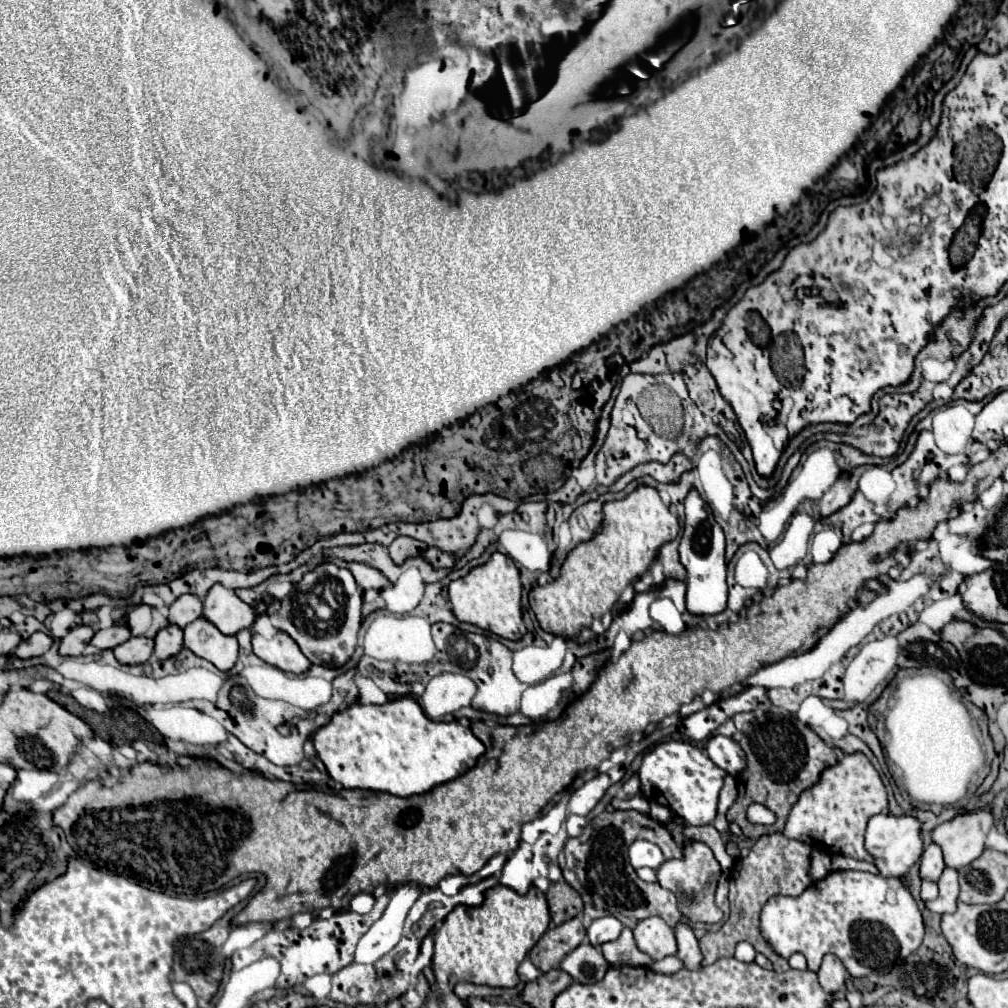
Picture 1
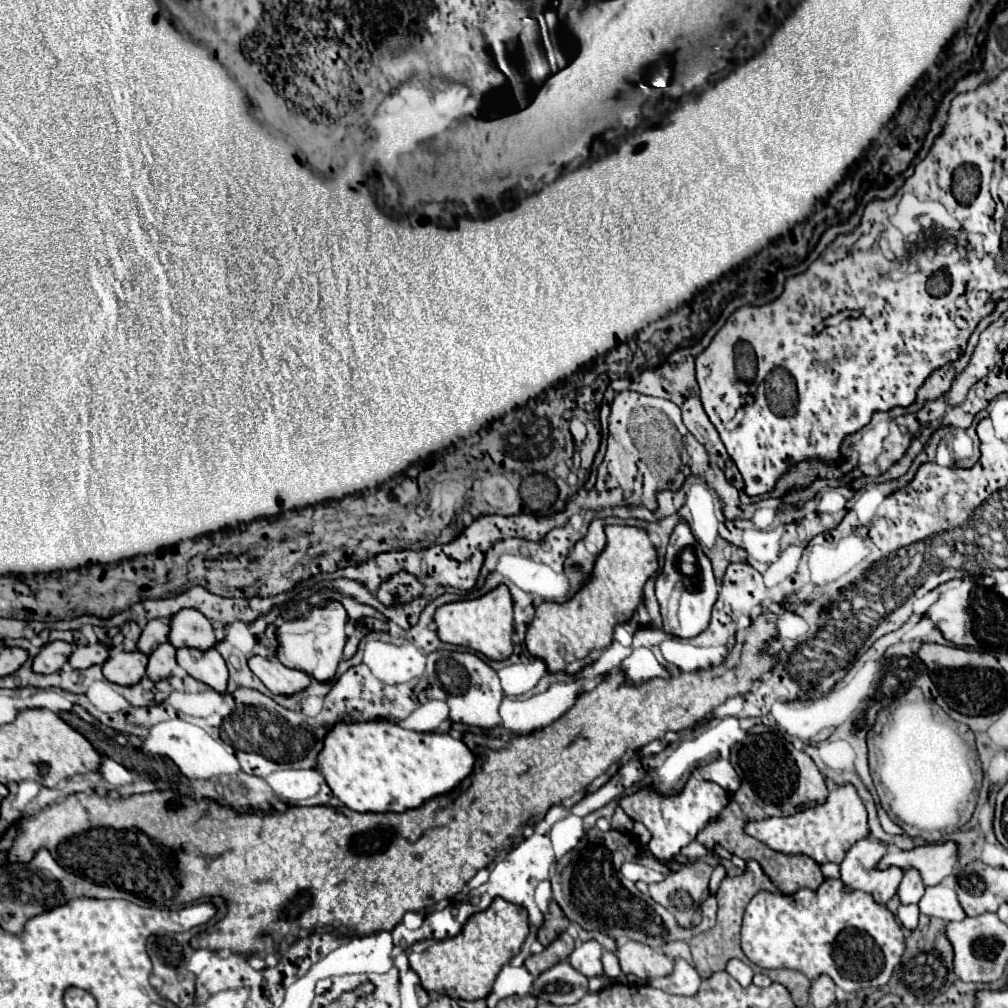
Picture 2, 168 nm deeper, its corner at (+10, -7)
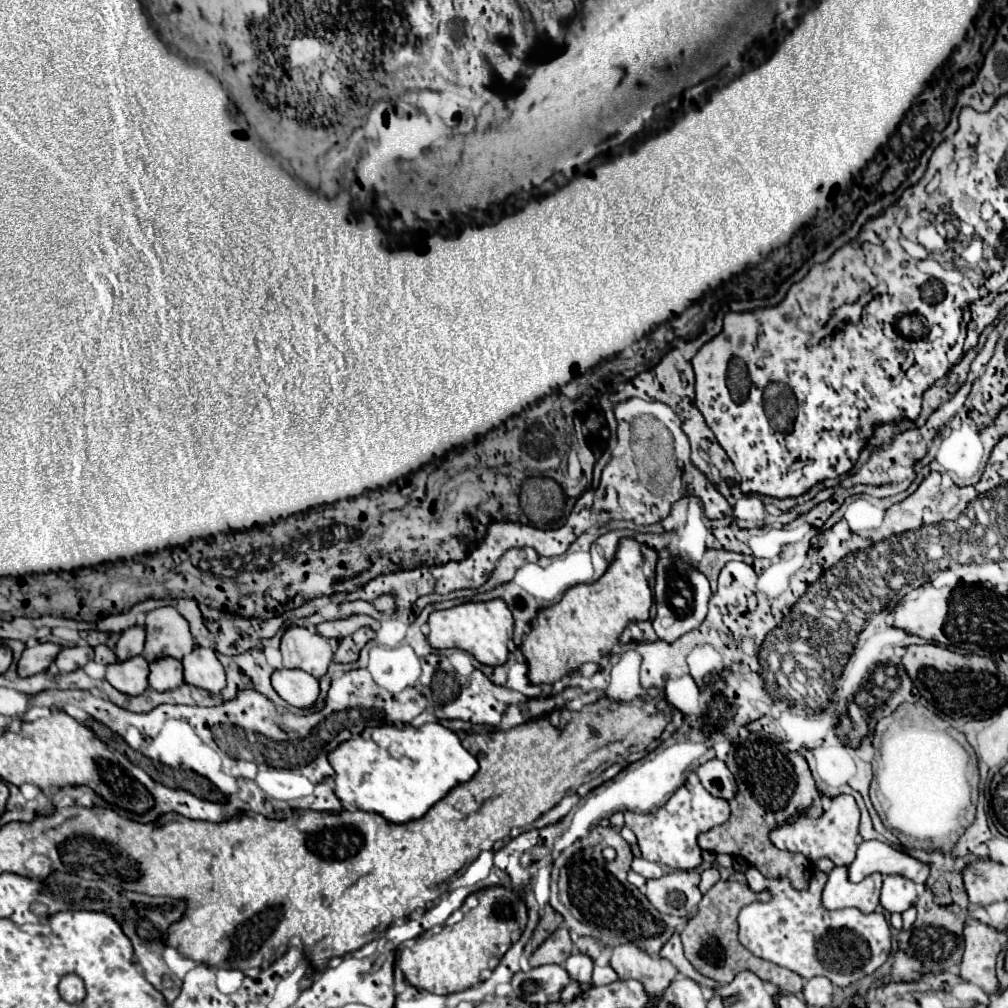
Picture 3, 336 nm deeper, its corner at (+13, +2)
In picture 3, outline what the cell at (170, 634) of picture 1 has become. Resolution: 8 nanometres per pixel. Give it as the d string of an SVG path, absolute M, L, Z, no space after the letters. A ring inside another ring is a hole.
M156 658L156 662L150 662L150 686L154 690L172 690L184 682L182 676L182 662L176 658Z

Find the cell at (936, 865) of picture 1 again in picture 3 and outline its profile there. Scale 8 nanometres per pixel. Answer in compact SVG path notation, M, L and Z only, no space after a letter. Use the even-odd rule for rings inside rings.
M890 874L884 878L880 904L888 912L904 912L916 902L916 884L900 874Z

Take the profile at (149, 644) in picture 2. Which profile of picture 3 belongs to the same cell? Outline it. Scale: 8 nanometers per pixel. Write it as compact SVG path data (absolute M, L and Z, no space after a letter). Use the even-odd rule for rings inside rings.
M136 624L136 626L124 630L114 652L116 652L118 660L126 660L126 658L142 654L144 652L144 624Z

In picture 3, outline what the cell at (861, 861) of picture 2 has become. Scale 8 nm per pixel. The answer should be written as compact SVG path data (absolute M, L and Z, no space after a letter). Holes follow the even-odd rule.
M834 866L828 874L828 882L822 894L822 902L828 910L856 906L862 912L874 912L880 904L880 886L884 874L870 874L862 882L848 882L848 866Z

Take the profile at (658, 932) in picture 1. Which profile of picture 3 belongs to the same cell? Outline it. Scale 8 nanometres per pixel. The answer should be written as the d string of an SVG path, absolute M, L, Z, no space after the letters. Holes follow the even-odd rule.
M632 944L614 946L610 966L618 972L620 980L626 980L626 978L640 980L644 984L646 992L650 992L654 996L652 1004L660 1002L666 986L676 976L676 968L672 966L670 960L666 960L662 956L658 958L658 956L644 954L644 950L640 950L638 946L632 946Z

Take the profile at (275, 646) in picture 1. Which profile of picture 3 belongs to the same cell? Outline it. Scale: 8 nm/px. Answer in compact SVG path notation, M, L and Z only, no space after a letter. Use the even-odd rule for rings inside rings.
M276 670L272 674L272 686L282 700L296 708L310 708L320 692L318 680L304 670Z

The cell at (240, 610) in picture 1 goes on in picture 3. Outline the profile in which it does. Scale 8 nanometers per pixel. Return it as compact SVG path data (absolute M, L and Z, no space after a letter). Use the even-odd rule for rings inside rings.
M172 606L156 608L146 614L146 658L160 656L182 658L196 648L196 640L188 630L188 620Z

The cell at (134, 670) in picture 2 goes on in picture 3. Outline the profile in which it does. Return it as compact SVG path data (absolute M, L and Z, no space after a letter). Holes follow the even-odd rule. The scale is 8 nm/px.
M144 656L114 662L106 668L106 680L124 694L140 694L148 688L148 662Z

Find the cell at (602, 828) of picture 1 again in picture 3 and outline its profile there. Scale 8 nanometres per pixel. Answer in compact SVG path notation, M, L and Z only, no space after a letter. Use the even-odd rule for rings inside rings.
M594 826L586 838L574 842L564 852L566 864L560 870L560 902L564 902L566 910L572 914L572 918L566 918L566 924L578 936L596 936L604 946L630 942L654 956L674 934L678 924L688 922L688 918L660 914L648 898L626 880L632 852L628 842L612 828ZM608 846L616 850L616 858L612 862L606 862L602 856L602 850Z

